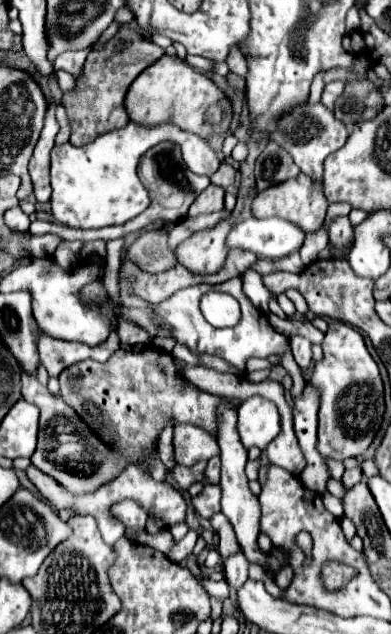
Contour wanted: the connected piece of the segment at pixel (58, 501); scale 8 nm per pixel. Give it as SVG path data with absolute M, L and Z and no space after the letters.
M29 465L27 467L27 477L29 481L39 489L39 493L55 507L55 509L73 509L77 511L77 515L93 515L97 519L97 525L99 525L99 531L107 537L107 541L115 539L115 525L113 521L109 521L109 507L113 503L119 503L119 501L125 501L125 499L133 499L135 503L139 503L139 507L143 507L149 515L155 515L159 517L165 527L171 527L175 523L181 523L185 521L185 513L187 513L187 503L183 499L183 495L167 481L155 481L151 475L145 475L139 467L127 467L115 481L99 487L99 491L93 491L93 493L87 493L87 495L71 495L69 491L63 491L63 487L59 487L59 483L55 483L55 479L51 479L51 475L39 471L37 467Z

